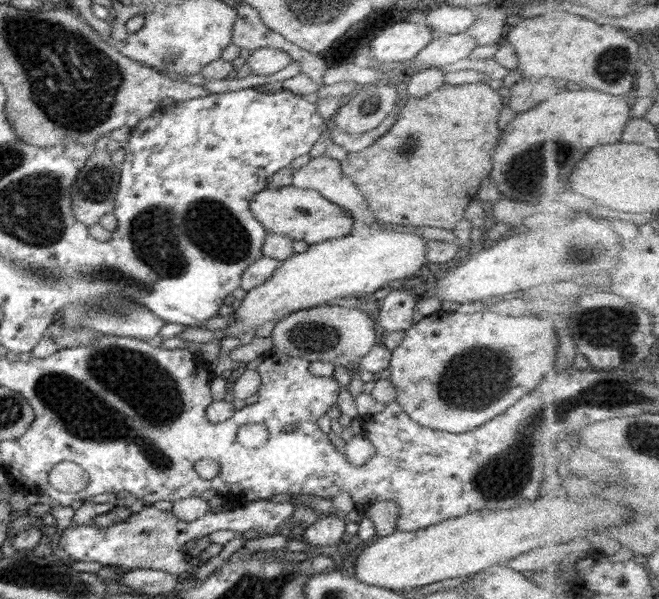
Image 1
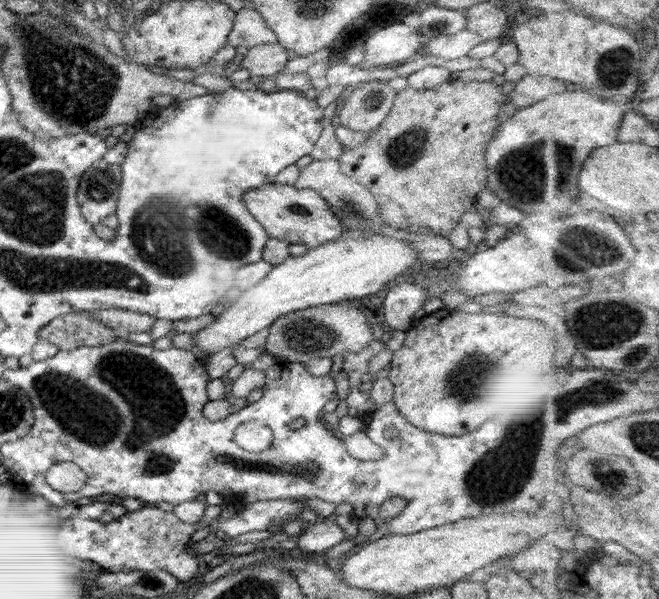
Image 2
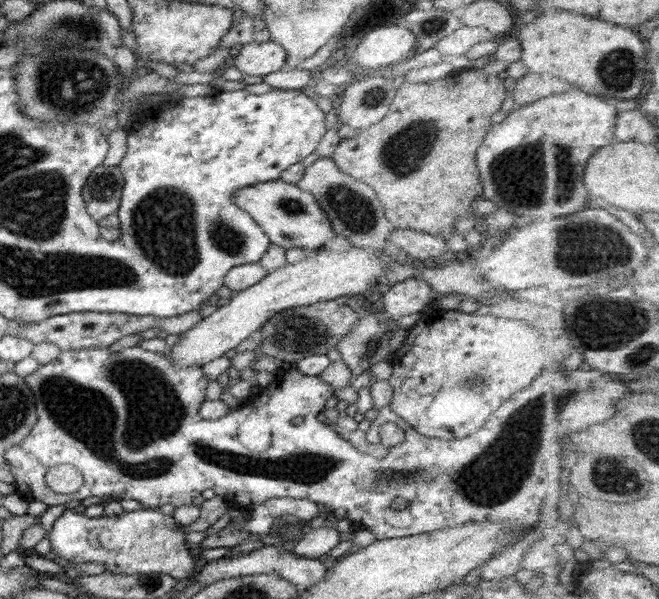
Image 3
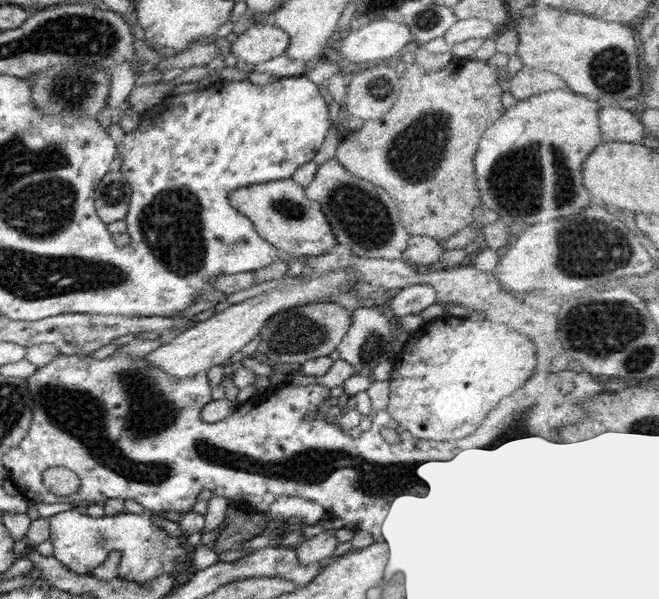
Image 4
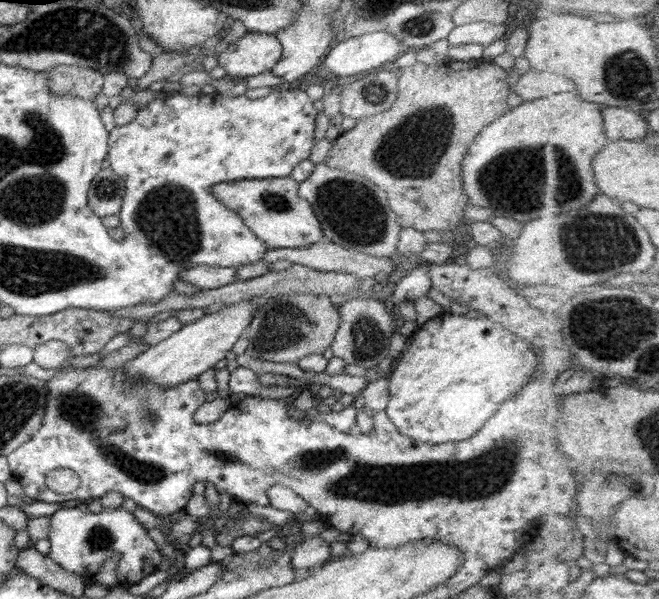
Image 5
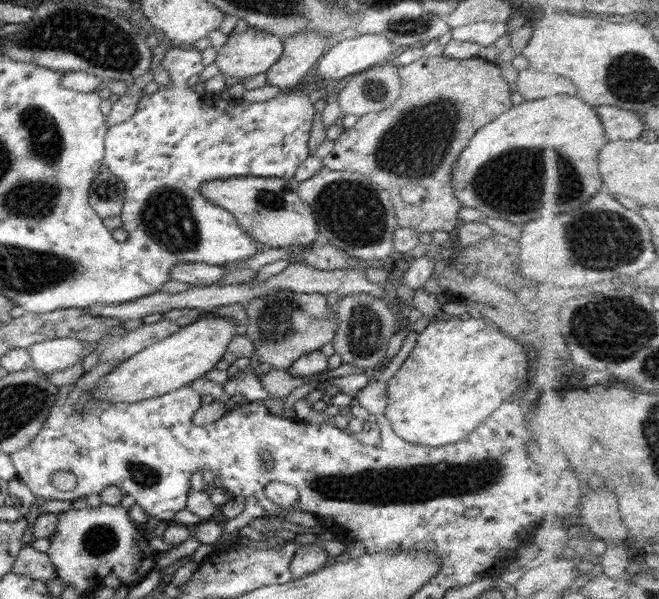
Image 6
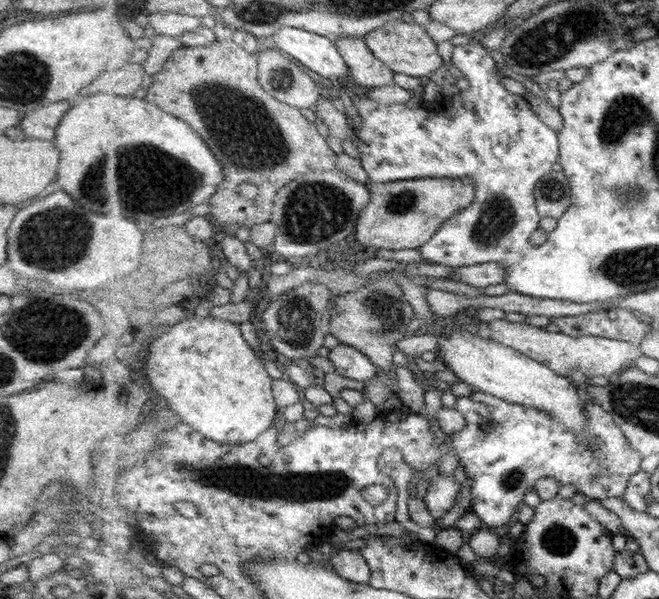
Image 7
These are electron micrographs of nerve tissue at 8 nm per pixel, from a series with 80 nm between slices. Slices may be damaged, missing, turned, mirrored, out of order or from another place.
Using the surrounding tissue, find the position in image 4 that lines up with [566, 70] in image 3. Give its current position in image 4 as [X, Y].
[557, 67]

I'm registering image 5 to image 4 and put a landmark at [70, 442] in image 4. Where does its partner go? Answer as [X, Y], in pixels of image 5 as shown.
[75, 442]

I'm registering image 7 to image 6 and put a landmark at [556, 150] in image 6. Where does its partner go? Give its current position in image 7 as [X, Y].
[104, 148]

